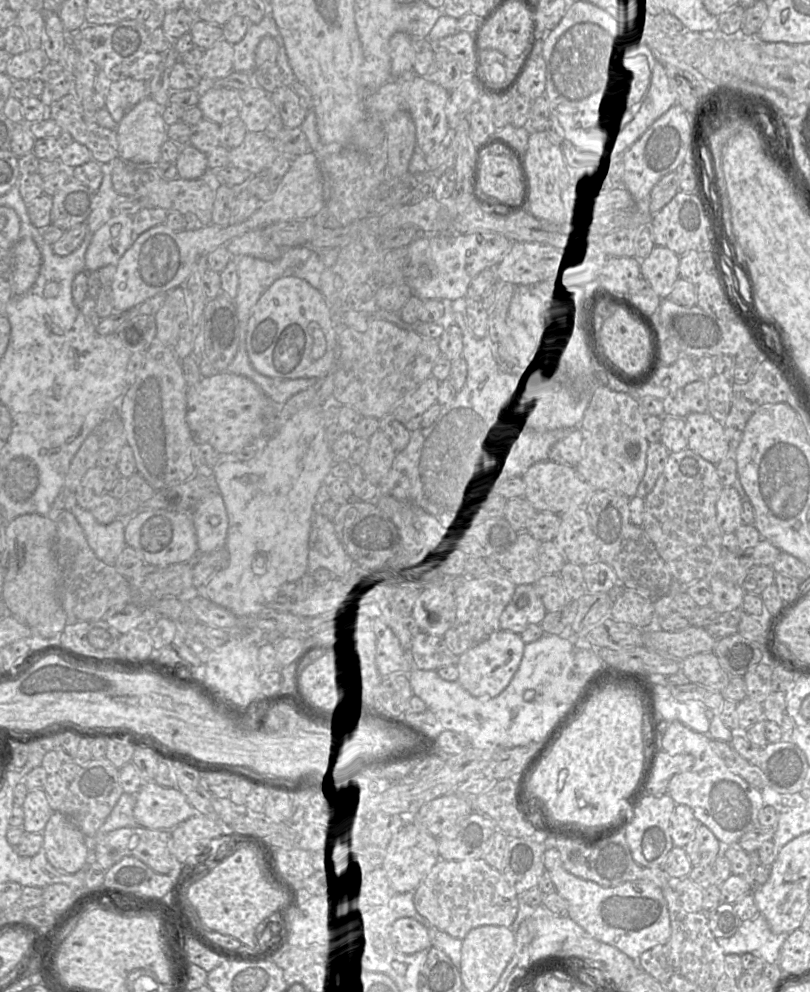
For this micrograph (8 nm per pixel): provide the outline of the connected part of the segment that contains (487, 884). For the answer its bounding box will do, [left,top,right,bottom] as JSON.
[414,859,519,940]

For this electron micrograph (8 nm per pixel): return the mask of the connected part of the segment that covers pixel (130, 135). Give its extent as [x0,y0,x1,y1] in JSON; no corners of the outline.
[116,97,168,165]

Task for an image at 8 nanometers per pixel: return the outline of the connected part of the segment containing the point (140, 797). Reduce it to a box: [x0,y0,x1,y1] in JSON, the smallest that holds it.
[133,781,196,831]

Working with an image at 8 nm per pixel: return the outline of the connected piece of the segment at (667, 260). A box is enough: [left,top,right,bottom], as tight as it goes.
[640,246,680,299]

